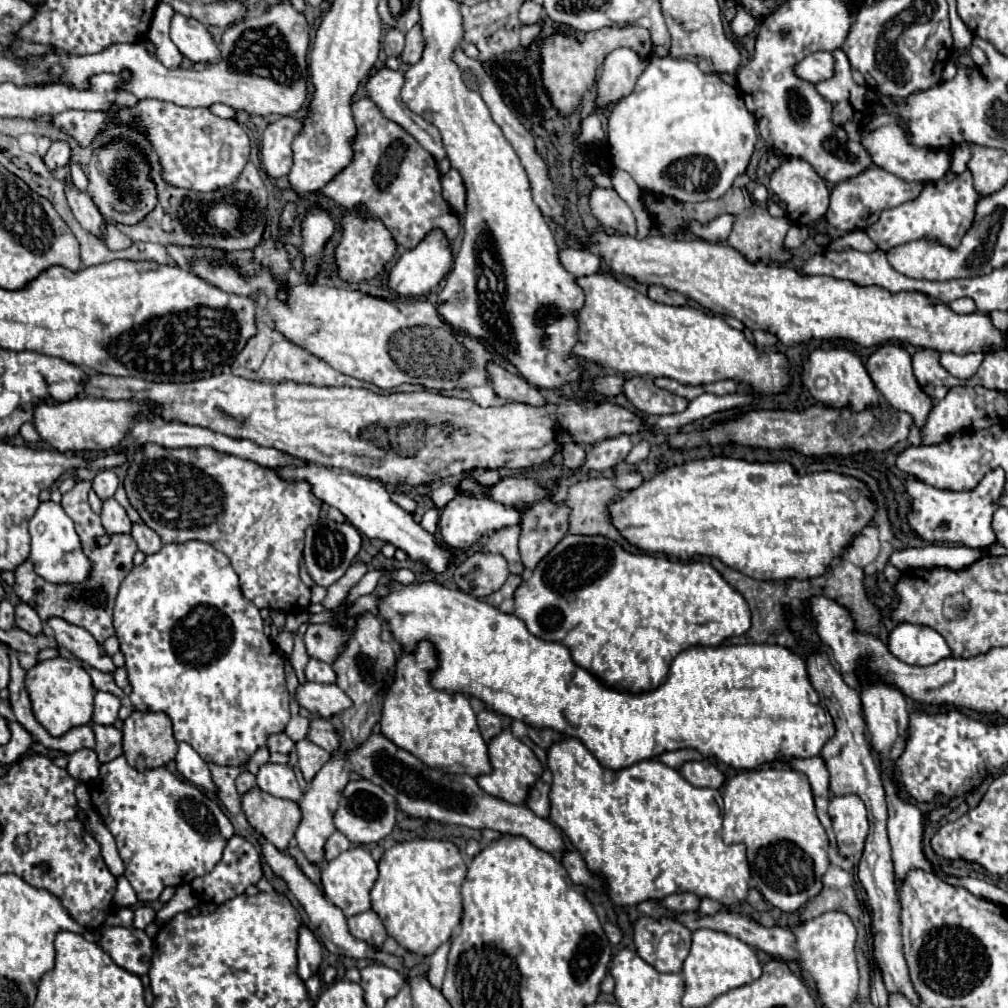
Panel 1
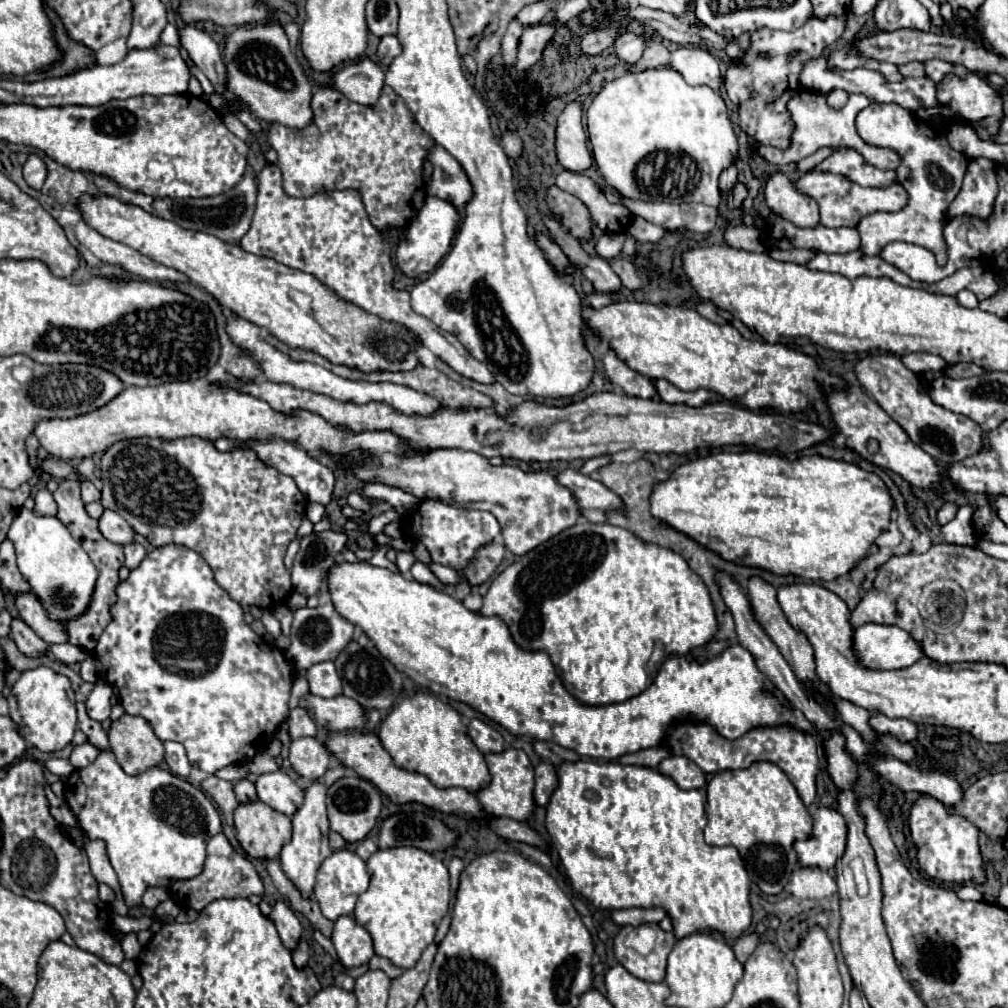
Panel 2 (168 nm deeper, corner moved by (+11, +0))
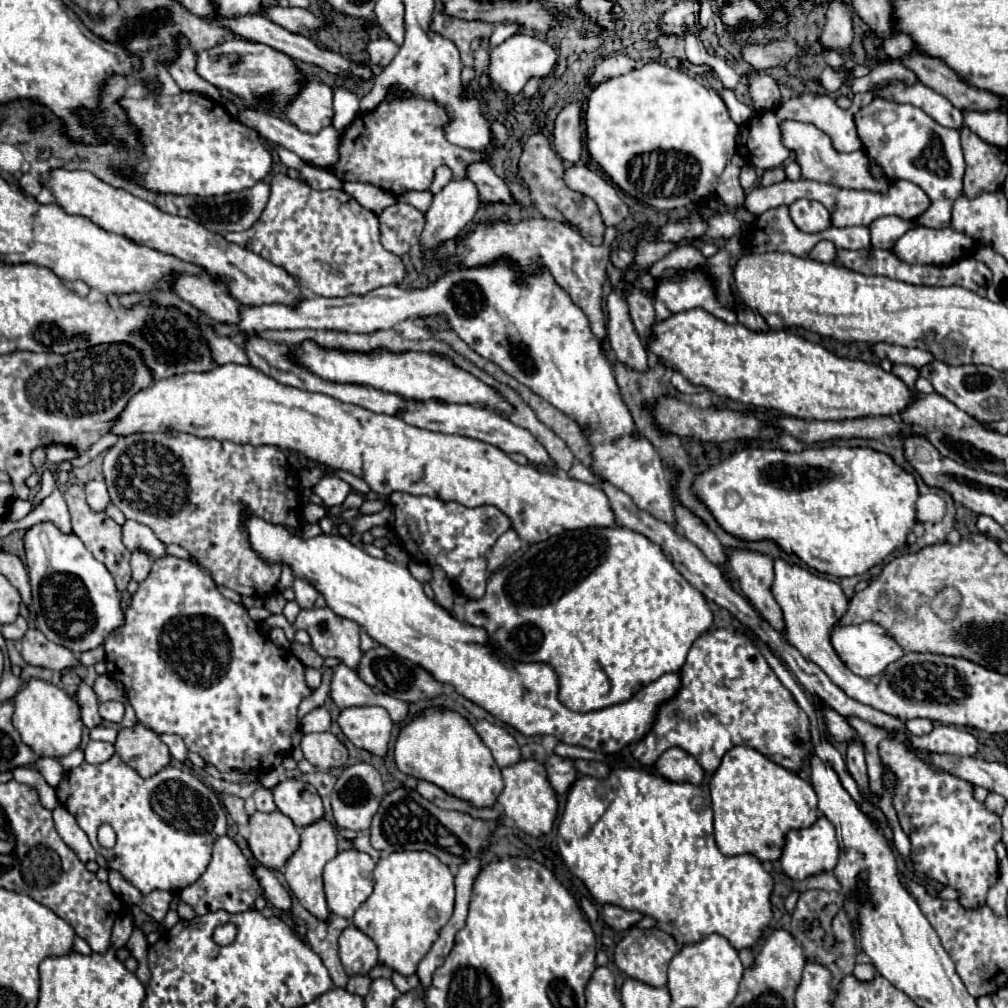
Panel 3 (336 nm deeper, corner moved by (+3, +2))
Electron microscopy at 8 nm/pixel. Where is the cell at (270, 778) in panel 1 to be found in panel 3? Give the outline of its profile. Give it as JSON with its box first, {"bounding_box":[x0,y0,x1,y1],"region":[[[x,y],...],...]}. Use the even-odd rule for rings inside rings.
{"bounding_box":[273,779,323,827],"region":[[[299,779],[279,781],[273,789],[275,805],[297,827],[305,827],[323,817],[323,803],[313,785]]]}

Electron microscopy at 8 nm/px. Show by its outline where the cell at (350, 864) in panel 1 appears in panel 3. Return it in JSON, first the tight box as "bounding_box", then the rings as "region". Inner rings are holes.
{"bounding_box":[323,849,375,921],"region":[[[357,849],[341,851],[335,859],[331,859],[323,869],[323,883],[325,883],[325,895],[327,895],[329,911],[351,921],[357,907],[373,891],[373,869],[375,869],[375,861],[367,853],[361,853]]]}

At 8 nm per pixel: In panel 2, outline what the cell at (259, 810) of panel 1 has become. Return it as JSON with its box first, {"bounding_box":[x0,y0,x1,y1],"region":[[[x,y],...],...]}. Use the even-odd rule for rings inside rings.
{"bounding_box":[235,801,291,859],"region":[[[261,801],[241,803],[235,811],[235,829],[241,849],[253,859],[277,859],[283,845],[291,841],[291,819]]]}

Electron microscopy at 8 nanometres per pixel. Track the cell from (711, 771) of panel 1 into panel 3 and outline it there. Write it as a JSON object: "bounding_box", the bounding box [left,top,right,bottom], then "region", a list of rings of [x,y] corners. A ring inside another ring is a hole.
{"bounding_box":[655,747,705,785],"region":[[[673,747],[667,749],[655,763],[655,769],[661,777],[669,779],[669,781],[677,781],[677,783],[693,783],[699,785],[705,777],[701,765],[695,761],[695,757],[691,757],[687,751]]]}

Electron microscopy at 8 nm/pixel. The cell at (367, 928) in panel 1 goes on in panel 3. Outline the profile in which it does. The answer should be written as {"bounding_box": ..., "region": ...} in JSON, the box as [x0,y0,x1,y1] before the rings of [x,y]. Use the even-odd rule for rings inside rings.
{"bounding_box":[339,927,377,975],"region":[[[347,927],[339,937],[339,957],[347,975],[367,975],[377,963],[377,945],[357,927]]]}

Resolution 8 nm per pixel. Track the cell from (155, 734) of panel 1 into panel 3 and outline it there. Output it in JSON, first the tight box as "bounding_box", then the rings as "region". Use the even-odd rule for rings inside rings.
{"bounding_box":[115,723,171,777],"region":[[[135,723],[129,729],[121,729],[115,741],[115,753],[133,767],[141,777],[151,777],[169,765],[171,753],[163,745],[161,737],[147,729],[143,723]]]}

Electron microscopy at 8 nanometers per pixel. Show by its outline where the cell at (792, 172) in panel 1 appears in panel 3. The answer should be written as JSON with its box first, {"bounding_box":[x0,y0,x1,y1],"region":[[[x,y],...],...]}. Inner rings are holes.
{"bounding_box":[789,199,831,233],"region":[[[797,199],[789,207],[789,213],[791,213],[791,219],[795,221],[795,225],[805,233],[819,233],[819,231],[831,227],[829,211],[819,201]]]}

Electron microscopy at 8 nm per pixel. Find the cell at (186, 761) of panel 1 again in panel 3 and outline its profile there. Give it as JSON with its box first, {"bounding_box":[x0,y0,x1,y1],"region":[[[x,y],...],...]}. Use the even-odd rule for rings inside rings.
{"bounding_box":[161,735,187,763],"region":[[[161,735],[161,739],[169,747],[173,759],[177,759],[179,763],[187,761],[187,747],[185,747],[185,741],[179,735]]]}

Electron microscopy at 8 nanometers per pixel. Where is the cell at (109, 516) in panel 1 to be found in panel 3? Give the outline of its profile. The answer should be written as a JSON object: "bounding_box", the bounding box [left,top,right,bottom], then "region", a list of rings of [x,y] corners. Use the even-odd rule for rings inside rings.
{"bounding_box":[123,521,165,559],"region":[[[125,521],[123,525],[123,545],[129,551],[145,551],[151,559],[157,559],[161,555],[165,555],[165,545],[155,537],[155,533],[137,523],[137,521]]]}

